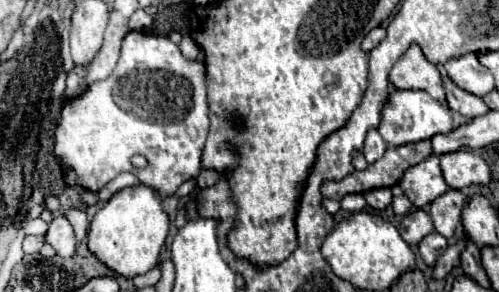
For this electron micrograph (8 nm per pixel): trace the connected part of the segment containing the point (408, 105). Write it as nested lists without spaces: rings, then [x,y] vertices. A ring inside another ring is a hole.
[[[394,90],[388,94],[380,110],[380,126],[378,132],[386,140],[388,146],[402,146],[404,142],[418,142],[432,138],[432,134],[448,134],[452,130],[452,110],[438,100],[434,100],[424,90]]]

